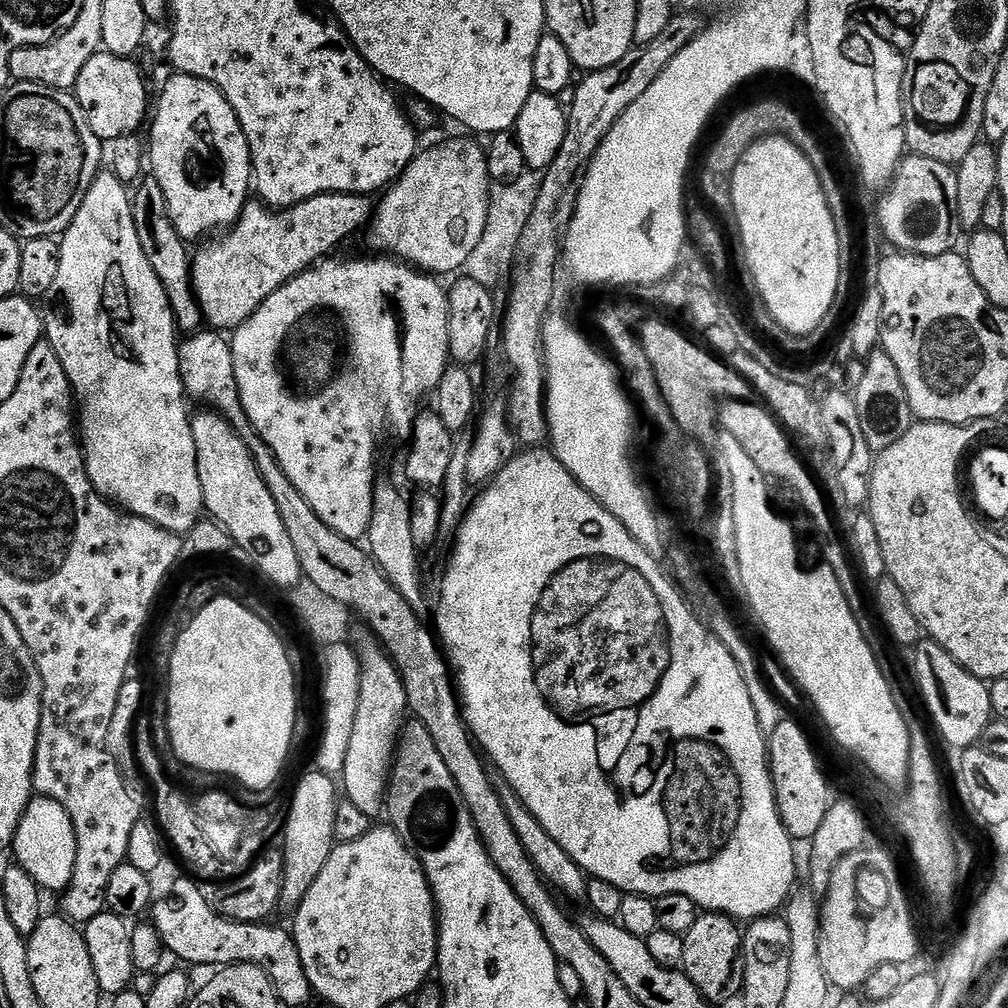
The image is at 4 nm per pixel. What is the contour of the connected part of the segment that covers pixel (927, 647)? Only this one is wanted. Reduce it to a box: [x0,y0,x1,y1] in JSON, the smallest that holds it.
[912,642,993,750]

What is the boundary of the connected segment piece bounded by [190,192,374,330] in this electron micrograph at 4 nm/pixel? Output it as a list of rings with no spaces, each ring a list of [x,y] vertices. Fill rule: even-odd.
[[[328,192],[324,196],[315,196],[293,208],[273,210],[260,202],[249,202],[244,205],[240,217],[231,228],[219,238],[212,238],[200,248],[190,260],[192,272],[192,291],[200,304],[200,312],[205,321],[216,330],[235,330],[240,324],[286,283],[300,272],[305,272],[313,264],[331,257],[332,252],[343,240],[348,240],[360,227],[367,225],[374,212],[374,200],[368,194],[351,192]]]

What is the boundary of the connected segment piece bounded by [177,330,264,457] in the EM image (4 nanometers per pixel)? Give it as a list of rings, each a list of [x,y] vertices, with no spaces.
[[[201,330],[183,339],[177,349],[177,354],[180,381],[183,383],[185,395],[194,402],[195,400],[208,402],[207,405],[219,413],[235,430],[251,456],[254,457],[256,444],[264,444],[264,440],[254,431],[245,408],[241,404],[241,398],[237,392],[237,382],[234,378],[231,343],[227,337],[214,330]]]

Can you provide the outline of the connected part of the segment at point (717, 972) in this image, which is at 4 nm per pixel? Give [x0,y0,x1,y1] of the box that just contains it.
[684,912,742,1002]

